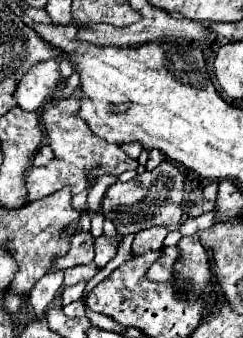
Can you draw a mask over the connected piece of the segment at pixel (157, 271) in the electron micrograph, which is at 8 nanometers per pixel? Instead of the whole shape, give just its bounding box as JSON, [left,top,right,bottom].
[149,247,181,281]

